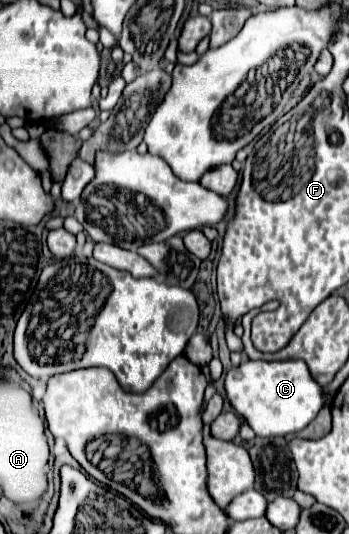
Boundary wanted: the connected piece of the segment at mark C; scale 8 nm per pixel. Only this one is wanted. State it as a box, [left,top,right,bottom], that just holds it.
[224,360,324,436]

